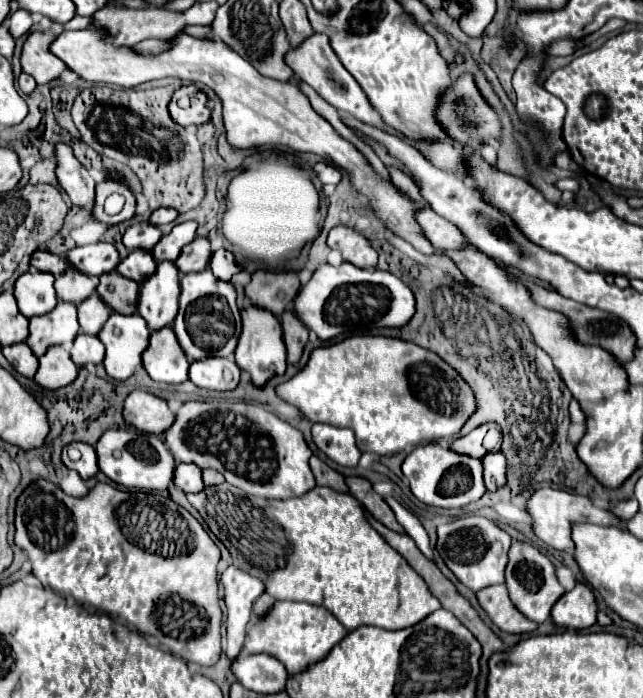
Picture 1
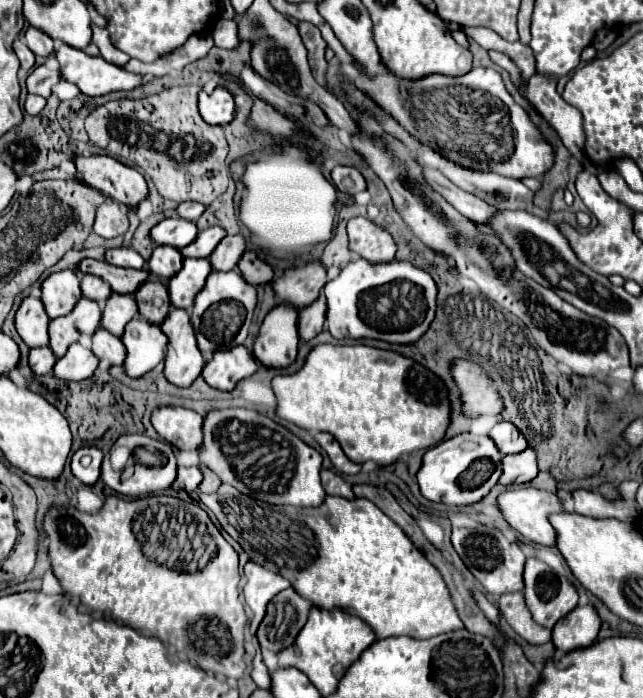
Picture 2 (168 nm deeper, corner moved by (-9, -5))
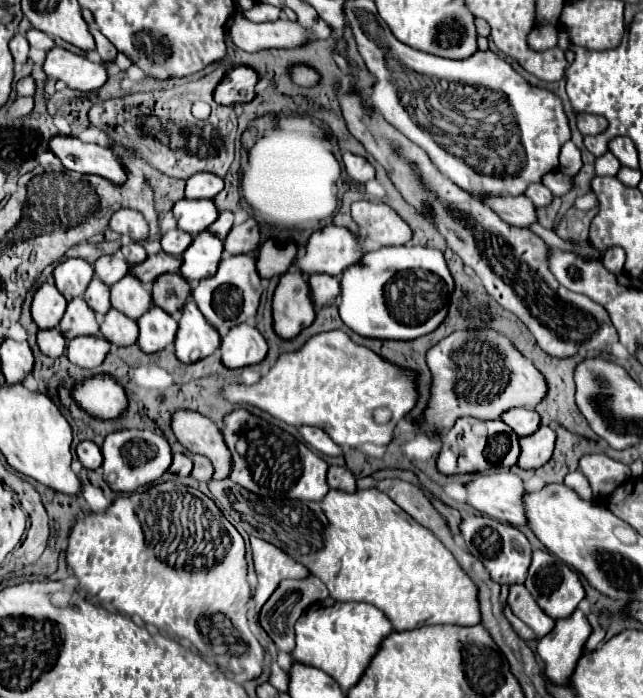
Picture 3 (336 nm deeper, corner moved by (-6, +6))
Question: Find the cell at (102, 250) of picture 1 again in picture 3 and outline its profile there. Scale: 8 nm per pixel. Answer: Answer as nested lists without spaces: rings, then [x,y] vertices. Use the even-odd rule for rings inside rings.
[[[125,245],[121,247],[121,253],[125,255],[125,259],[131,263],[131,265],[139,265],[147,259],[147,253],[143,249],[143,245]]]

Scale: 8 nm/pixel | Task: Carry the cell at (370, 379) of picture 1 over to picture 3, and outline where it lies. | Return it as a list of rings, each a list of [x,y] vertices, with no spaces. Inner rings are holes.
[[[327,331],[311,337],[301,349],[283,353],[277,363],[255,383],[229,383],[221,389],[221,397],[233,405],[253,405],[271,417],[285,421],[293,427],[313,425],[323,429],[339,447],[359,447],[363,443],[373,445],[389,445],[393,439],[393,427],[399,419],[403,419],[417,401],[415,389],[415,373],[403,373],[401,367],[387,365],[377,353],[371,349],[357,345],[343,331]]]

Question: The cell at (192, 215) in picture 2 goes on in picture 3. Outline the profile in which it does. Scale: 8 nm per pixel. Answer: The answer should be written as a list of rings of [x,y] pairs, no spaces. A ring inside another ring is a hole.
[[[195,173],[195,177],[187,179],[185,197],[187,199],[213,199],[225,187],[223,177],[215,173]]]

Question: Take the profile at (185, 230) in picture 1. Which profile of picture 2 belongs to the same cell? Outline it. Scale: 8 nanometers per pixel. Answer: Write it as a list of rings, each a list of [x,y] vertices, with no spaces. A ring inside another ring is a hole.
[[[212,226],[208,230],[198,232],[196,240],[190,242],[188,246],[184,246],[180,252],[184,258],[208,258],[210,252],[216,248],[218,240],[222,240],[226,236],[226,232],[218,226]]]

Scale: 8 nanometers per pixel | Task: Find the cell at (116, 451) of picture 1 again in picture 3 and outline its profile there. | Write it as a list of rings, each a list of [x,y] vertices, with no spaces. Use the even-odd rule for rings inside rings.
[[[123,429],[105,437],[103,453],[103,479],[115,493],[135,493],[139,487],[155,483],[171,465],[171,447],[165,437],[153,431]]]

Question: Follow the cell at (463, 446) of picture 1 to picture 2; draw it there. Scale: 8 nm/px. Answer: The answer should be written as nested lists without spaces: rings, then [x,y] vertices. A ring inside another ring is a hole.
[[[498,422],[492,430],[490,430],[490,438],[494,440],[496,448],[502,452],[502,454],[516,454],[516,452],[522,452],[526,450],[526,440],[522,440],[522,434],[518,434],[518,438],[514,440],[512,438],[512,432],[514,432],[514,424],[510,422]]]

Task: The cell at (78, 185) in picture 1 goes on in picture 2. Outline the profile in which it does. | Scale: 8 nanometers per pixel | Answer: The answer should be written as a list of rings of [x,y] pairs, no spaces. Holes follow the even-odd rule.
[[[110,200],[96,206],[96,220],[94,220],[94,232],[102,238],[114,238],[128,230],[128,216],[126,210]]]

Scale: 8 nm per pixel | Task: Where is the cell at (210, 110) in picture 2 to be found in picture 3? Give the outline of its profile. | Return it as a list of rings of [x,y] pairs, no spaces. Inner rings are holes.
[[[247,65],[231,69],[215,89],[215,101],[221,105],[237,105],[255,99],[255,85],[259,75]]]

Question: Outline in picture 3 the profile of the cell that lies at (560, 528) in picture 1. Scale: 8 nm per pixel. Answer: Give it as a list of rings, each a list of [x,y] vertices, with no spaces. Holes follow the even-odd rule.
[[[497,473],[497,475],[479,475],[465,485],[467,503],[505,523],[527,525],[523,517],[523,481],[515,473]]]

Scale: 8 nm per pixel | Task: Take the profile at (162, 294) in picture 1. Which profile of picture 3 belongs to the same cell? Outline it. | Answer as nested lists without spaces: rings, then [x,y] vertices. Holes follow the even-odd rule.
[[[203,231],[199,233],[189,249],[183,253],[183,265],[181,265],[181,275],[187,277],[187,281],[201,281],[205,277],[213,277],[219,261],[223,259],[223,241],[211,233]]]

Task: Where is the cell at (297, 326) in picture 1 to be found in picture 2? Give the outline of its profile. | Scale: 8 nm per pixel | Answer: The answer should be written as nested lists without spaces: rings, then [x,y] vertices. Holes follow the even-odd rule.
[[[320,296],[318,300],[314,300],[314,304],[306,306],[300,312],[300,318],[298,318],[300,340],[308,342],[314,336],[318,336],[322,330],[324,330],[324,300]]]

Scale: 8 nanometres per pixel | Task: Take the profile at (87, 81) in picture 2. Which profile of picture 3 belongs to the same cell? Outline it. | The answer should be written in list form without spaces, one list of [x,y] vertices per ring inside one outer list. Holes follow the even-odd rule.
[[[61,47],[47,51],[43,71],[47,77],[59,79],[75,91],[93,91],[107,81],[107,69],[103,63],[93,63],[83,55]]]

